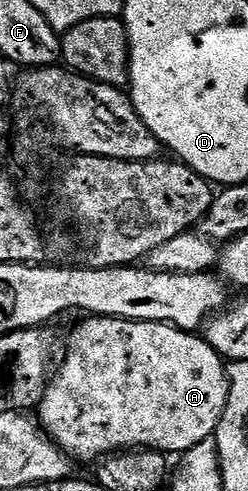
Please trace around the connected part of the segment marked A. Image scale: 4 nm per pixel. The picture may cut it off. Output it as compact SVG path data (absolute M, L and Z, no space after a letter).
M86 316L81 320L83 322L71 332L70 339L66 342L66 355L63 356L62 363L59 366L57 363L52 377L46 383L46 395L42 397L42 403L36 407L37 421L46 431L46 435L61 448L67 458L75 463L91 462L94 464L109 455L135 448L160 450L167 456L173 456L173 454L181 456L196 444L203 442L204 439L215 437L228 400L230 379L224 359L206 343L205 337L194 332L179 330L177 326L169 326L166 322L133 322L131 318L100 318L97 316Z

